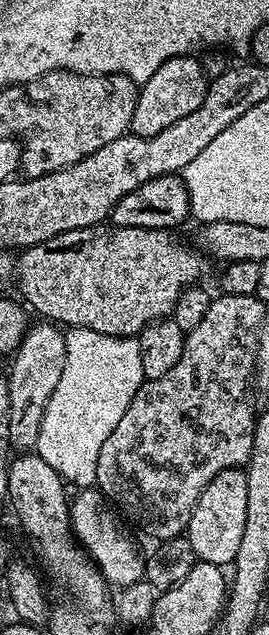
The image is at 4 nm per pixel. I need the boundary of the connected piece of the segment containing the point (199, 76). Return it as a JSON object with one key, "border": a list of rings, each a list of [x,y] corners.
{"border":[[[180,53],[172,59],[164,59],[155,72],[147,76],[147,79],[139,87],[137,105],[133,109],[133,121],[130,134],[141,137],[153,137],[161,133],[161,129],[169,129],[173,121],[181,121],[181,117],[189,117],[201,101],[205,101],[209,75],[203,72],[201,64],[195,60],[191,53]]]}

